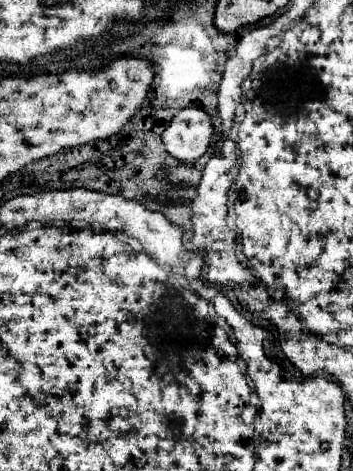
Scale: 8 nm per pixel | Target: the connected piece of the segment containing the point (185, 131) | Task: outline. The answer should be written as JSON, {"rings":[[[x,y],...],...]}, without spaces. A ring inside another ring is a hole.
{"rings":[[[188,107],[168,123],[162,133],[162,141],[174,159],[190,163],[206,153],[212,133],[214,127],[210,117],[198,107]]]}

